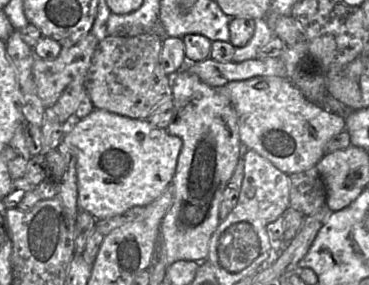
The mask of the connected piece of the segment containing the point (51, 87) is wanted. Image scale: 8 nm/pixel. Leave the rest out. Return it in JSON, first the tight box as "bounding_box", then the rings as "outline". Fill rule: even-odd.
{"bounding_box":[32,30,99,108],"outline":[[[90,30],[76,44],[62,47],[56,59],[35,58],[32,74],[36,93],[45,108],[55,105],[75,78],[86,77],[99,42]]]}

